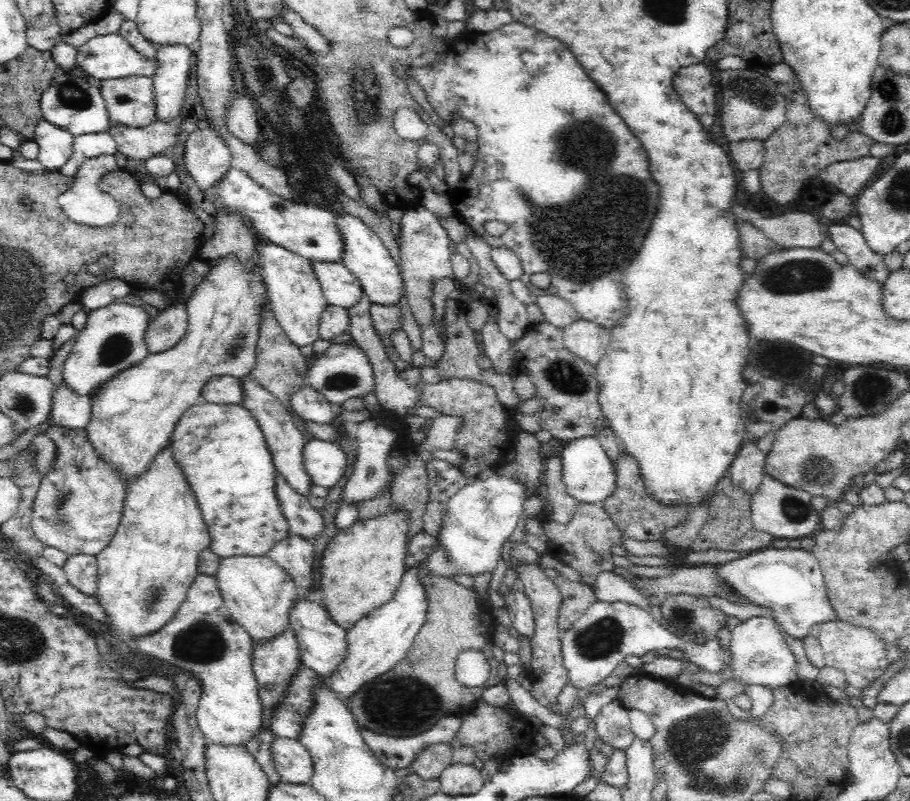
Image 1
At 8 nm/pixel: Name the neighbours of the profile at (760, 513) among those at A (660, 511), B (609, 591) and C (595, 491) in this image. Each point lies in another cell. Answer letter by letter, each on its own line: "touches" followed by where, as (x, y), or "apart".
A: apart
B: apart
C: apart

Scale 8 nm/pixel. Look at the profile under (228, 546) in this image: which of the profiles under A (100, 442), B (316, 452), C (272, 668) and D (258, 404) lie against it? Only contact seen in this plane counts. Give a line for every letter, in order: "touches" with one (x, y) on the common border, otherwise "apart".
A: touches (178, 418)
B: apart
C: apart
D: touches (261, 433)

